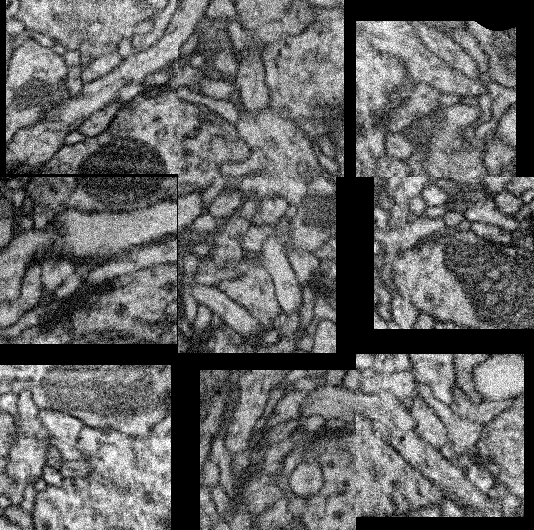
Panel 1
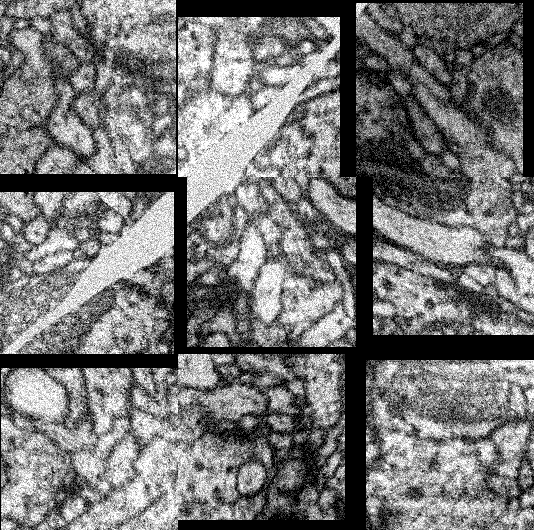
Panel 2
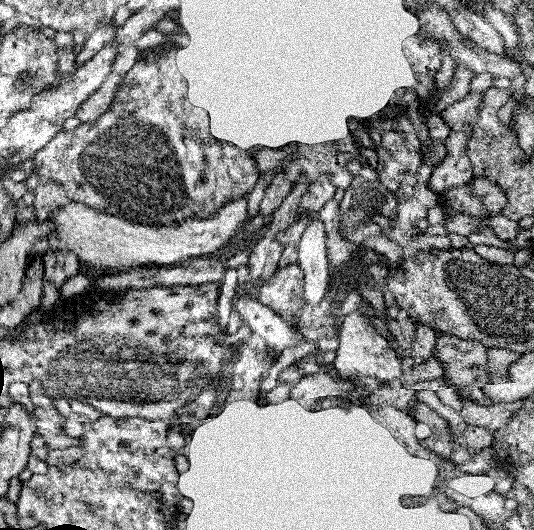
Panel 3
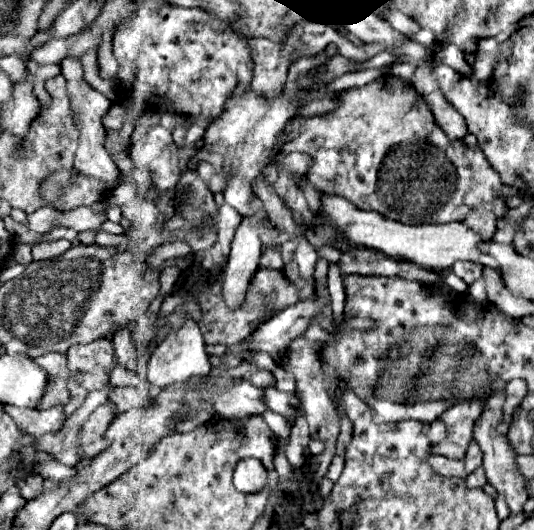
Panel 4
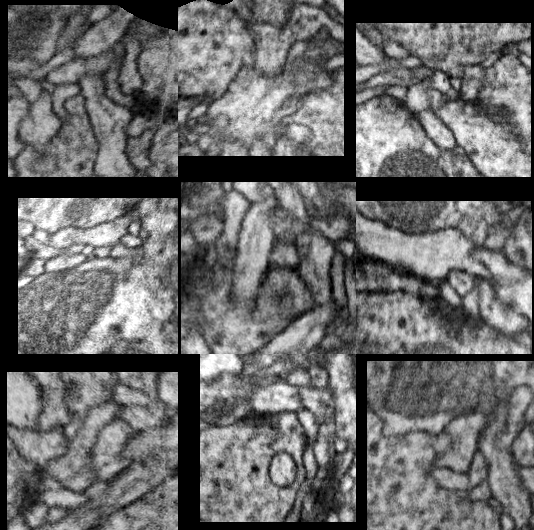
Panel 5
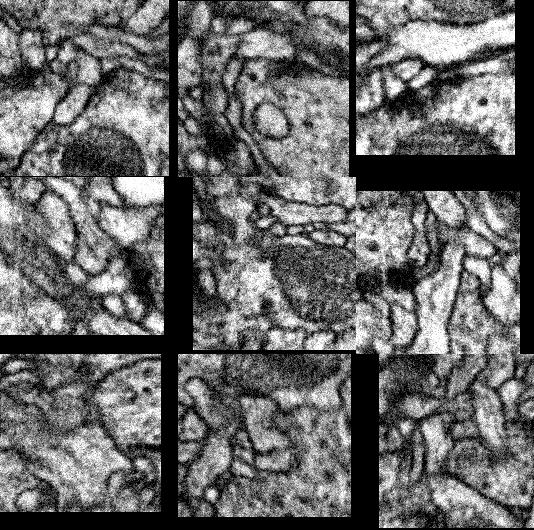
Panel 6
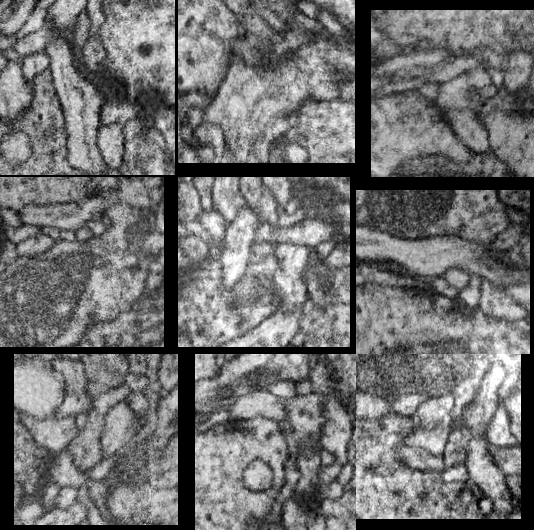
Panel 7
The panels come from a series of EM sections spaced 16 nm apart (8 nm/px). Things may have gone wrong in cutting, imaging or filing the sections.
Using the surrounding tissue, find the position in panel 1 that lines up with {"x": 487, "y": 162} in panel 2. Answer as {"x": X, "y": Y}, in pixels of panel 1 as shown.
{"x": 41, "y": 133}

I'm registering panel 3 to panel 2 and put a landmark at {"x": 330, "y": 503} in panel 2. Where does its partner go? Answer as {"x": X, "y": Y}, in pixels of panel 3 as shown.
{"x": 182, "y": 507}

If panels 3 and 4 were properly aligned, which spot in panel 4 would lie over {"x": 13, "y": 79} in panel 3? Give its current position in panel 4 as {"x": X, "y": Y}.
{"x": 532, "y": 86}

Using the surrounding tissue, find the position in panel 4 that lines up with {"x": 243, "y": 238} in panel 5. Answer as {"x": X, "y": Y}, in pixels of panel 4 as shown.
{"x": 235, "y": 247}

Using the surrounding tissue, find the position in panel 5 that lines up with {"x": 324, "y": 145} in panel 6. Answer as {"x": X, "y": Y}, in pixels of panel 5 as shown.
{"x": 245, "y": 488}

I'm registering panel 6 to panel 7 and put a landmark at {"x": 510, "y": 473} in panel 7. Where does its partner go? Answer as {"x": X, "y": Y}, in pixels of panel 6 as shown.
{"x": 184, "y": 462}

